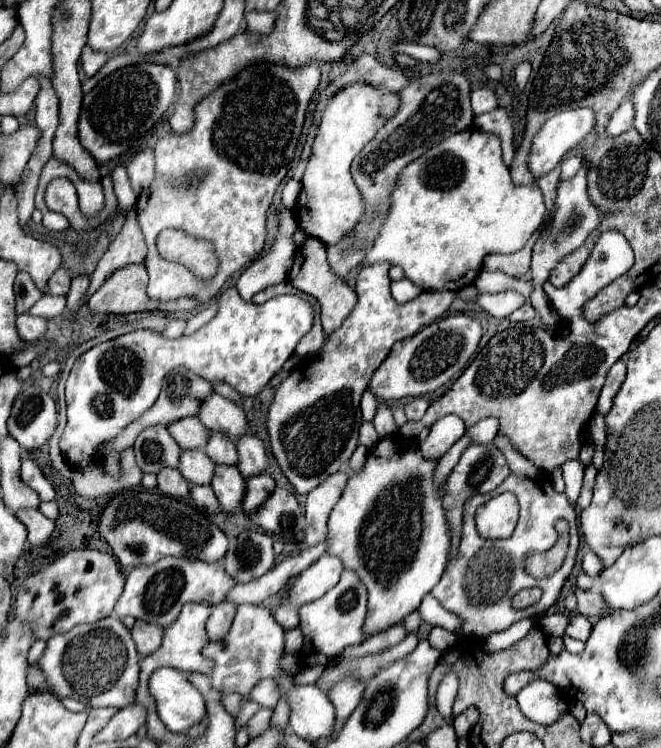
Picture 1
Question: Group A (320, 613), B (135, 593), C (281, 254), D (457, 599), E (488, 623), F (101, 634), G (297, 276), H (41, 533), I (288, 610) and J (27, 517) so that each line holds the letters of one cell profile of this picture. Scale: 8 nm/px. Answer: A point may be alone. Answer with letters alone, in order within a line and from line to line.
A
B
C
D E
F
G
H J
I

